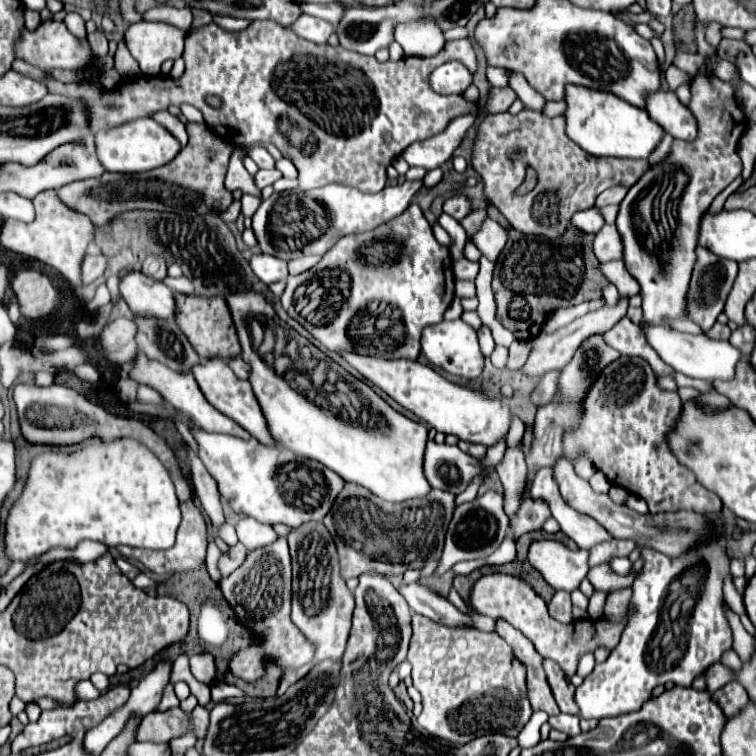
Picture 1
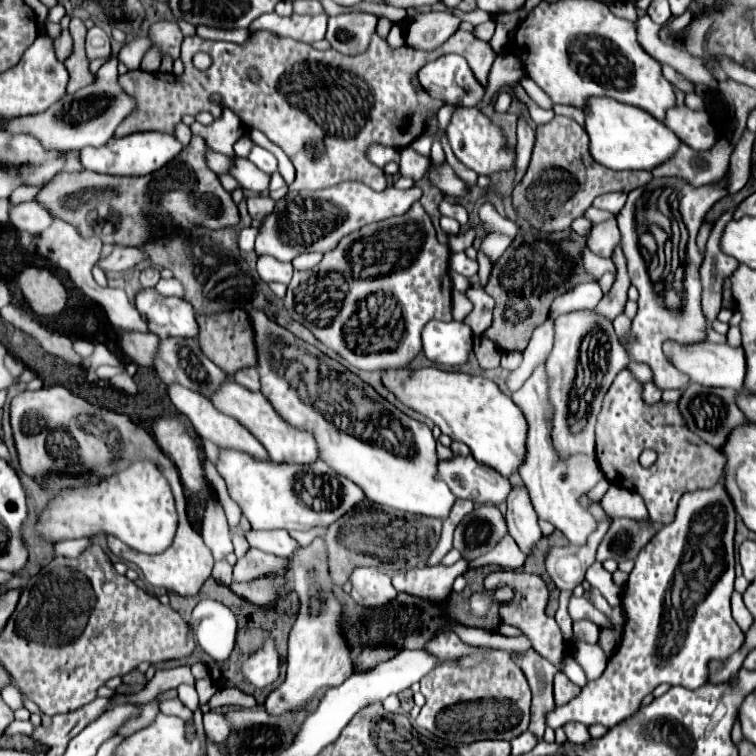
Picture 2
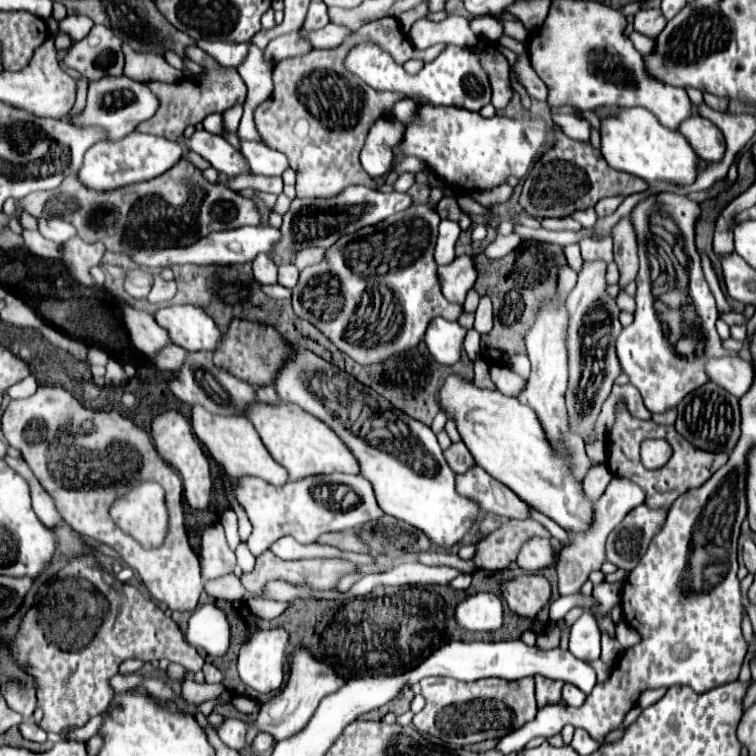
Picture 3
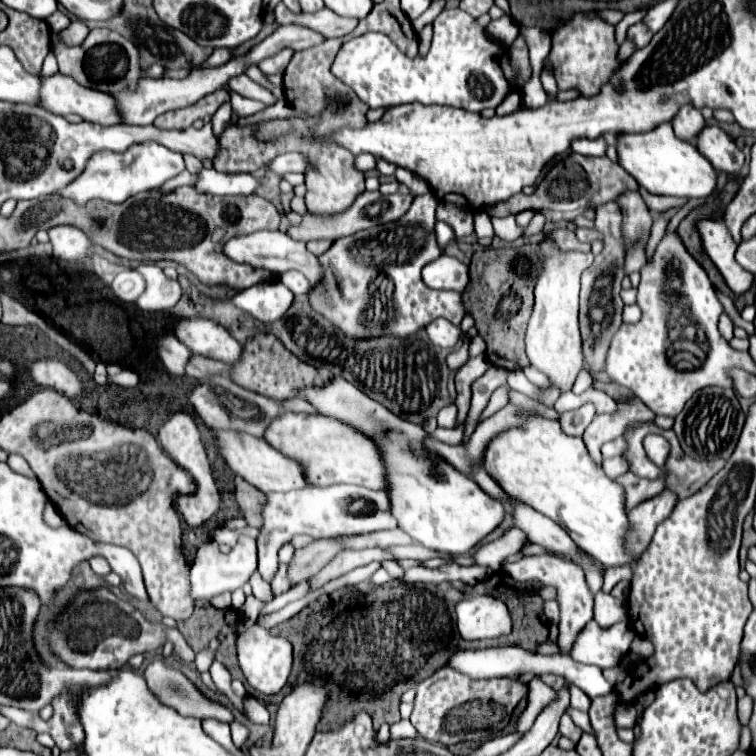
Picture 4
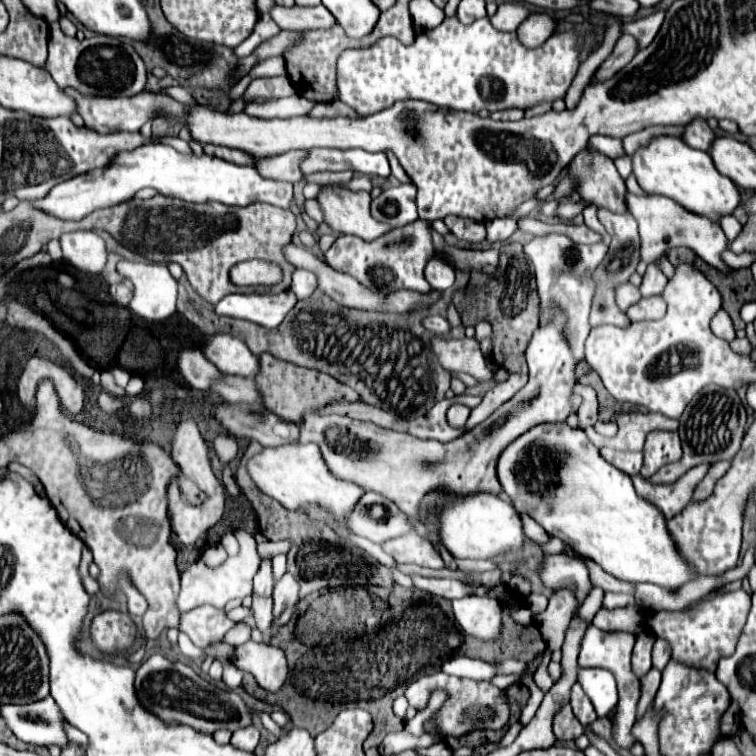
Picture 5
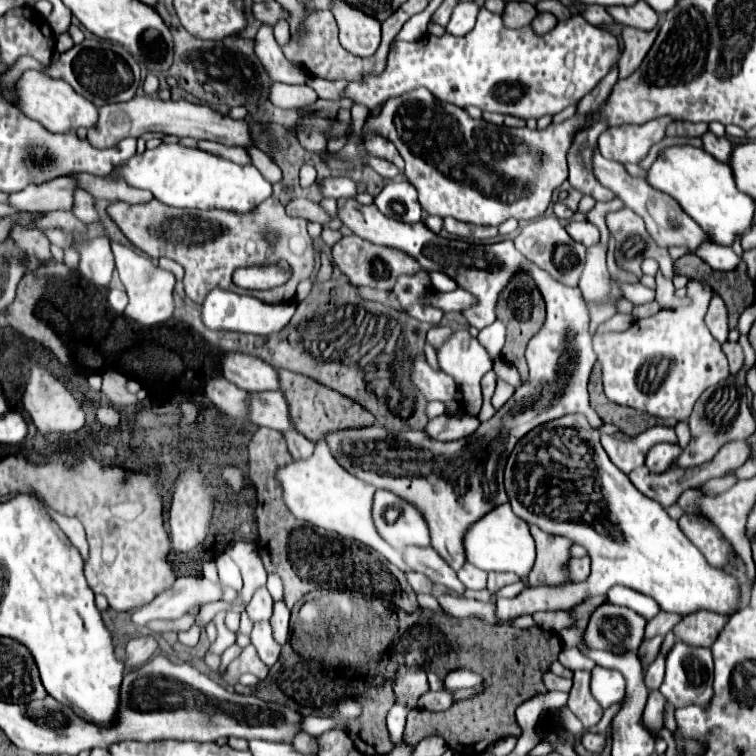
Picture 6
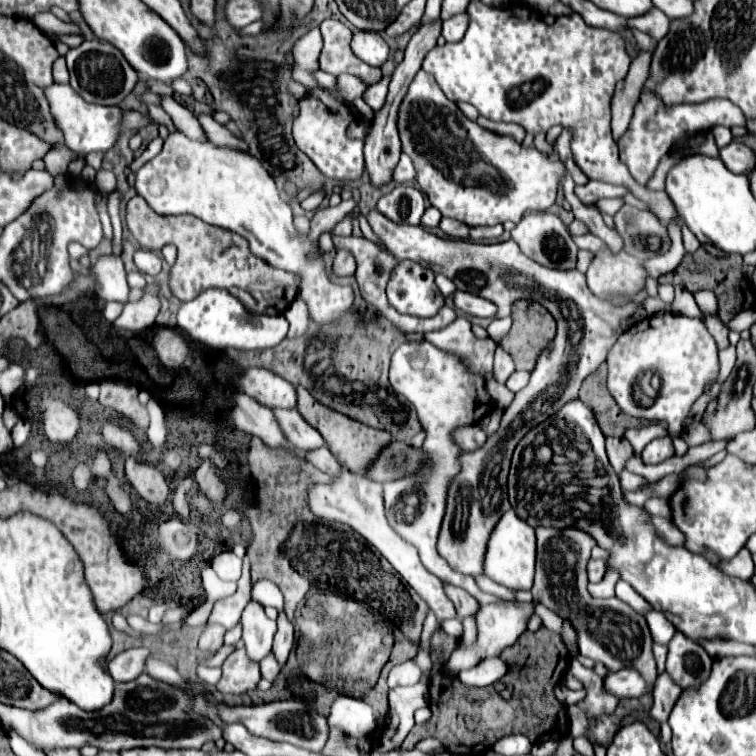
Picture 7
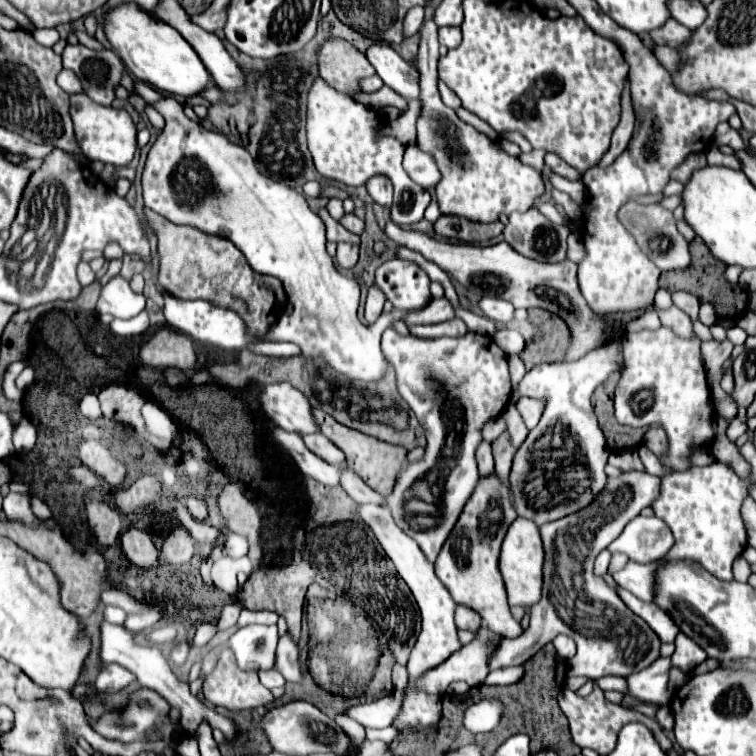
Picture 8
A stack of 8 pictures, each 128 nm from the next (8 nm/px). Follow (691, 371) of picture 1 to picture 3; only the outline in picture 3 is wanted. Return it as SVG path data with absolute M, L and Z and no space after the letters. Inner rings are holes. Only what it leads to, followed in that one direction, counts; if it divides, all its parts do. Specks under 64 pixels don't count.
M718 358L710 360L706 372L712 382L726 388L734 396L744 396L754 382L754 368L742 358Z

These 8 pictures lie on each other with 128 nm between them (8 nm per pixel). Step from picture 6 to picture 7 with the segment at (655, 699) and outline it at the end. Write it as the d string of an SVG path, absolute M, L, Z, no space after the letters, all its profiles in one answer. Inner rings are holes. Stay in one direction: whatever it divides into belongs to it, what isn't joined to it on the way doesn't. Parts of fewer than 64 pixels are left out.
M536 528L538 558L536 580L532 586L534 602L554 610L562 620L568 620L578 634L578 648L582 656L602 662L608 670L618 672L622 668L636 668L642 678L652 684L658 676L656 660L652 654L652 634L642 614L622 604L618 598L594 598L588 592L586 564L594 546L594 538L578 528Z

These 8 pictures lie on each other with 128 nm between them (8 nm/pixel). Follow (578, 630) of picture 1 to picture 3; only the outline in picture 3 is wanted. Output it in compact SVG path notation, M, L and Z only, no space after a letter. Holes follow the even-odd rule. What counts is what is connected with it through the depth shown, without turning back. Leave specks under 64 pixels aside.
M522 574L502 584L502 594L512 612L534 618L550 598L550 584L540 574Z

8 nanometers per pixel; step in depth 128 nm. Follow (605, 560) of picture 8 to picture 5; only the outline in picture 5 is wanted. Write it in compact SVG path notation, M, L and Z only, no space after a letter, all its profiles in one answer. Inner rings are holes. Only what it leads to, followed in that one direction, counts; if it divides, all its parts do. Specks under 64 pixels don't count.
M554 552L544 558L542 582L552 590L572 588L580 600L582 596L590 592L590 578L586 572L586 562L582 558L568 556L568 554Z

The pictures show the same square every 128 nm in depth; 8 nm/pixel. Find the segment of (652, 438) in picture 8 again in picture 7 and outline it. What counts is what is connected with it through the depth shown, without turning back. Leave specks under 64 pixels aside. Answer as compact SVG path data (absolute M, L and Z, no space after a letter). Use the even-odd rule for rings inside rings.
M668 436L654 438L642 452L642 460L646 464L660 464L672 456L674 456L674 446L672 446L672 440Z

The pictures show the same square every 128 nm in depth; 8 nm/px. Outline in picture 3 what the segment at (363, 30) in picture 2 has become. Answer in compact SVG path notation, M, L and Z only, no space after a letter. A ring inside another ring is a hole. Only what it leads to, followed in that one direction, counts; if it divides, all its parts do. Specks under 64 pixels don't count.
M328 24L328 26L320 28L318 32L302 32L300 30L300 34L306 42L310 42L312 48L336 48L350 34L350 30L344 28L344 26Z

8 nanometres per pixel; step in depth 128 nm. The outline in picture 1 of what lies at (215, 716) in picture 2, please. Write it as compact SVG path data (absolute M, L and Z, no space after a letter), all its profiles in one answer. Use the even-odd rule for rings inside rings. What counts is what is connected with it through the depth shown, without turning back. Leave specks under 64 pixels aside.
M196 706L194 712L192 712L192 728L198 734L200 742L206 738L206 728L208 726L210 726L210 714L208 714L208 710L202 708L202 706Z

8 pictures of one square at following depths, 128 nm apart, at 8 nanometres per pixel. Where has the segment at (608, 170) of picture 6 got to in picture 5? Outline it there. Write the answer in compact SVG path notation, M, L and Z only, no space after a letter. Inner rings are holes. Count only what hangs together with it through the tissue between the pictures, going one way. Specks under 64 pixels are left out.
M626 194L626 206L630 210L630 214L638 220L640 226L640 238L642 238L642 260L644 262L654 262L662 252L668 252L670 248L690 248L694 250L702 260L706 260L708 264L720 268L722 272L732 272L724 266L724 262L720 260L720 254L728 248L726 244L726 236L722 232L722 228L714 222L710 222L704 216L692 214L688 210L684 210L680 204L676 204L670 198L662 198L656 194L648 194L648 196L636 196L636 194Z

